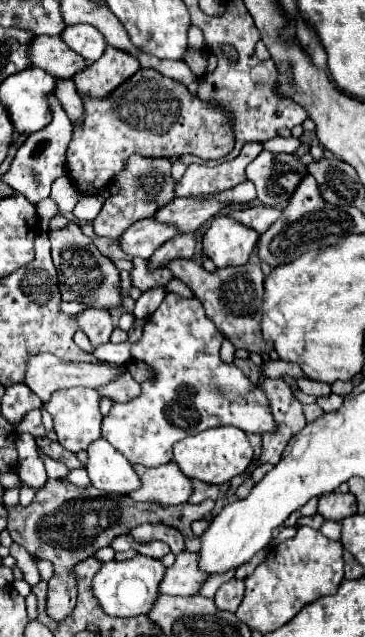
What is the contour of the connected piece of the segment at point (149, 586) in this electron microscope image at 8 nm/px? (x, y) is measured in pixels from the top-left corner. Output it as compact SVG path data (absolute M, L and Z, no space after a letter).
M135 555L127 561L103 563L101 571L93 579L93 593L99 599L103 611L113 617L147 615L159 597L159 583L165 577L165 565L159 559Z

